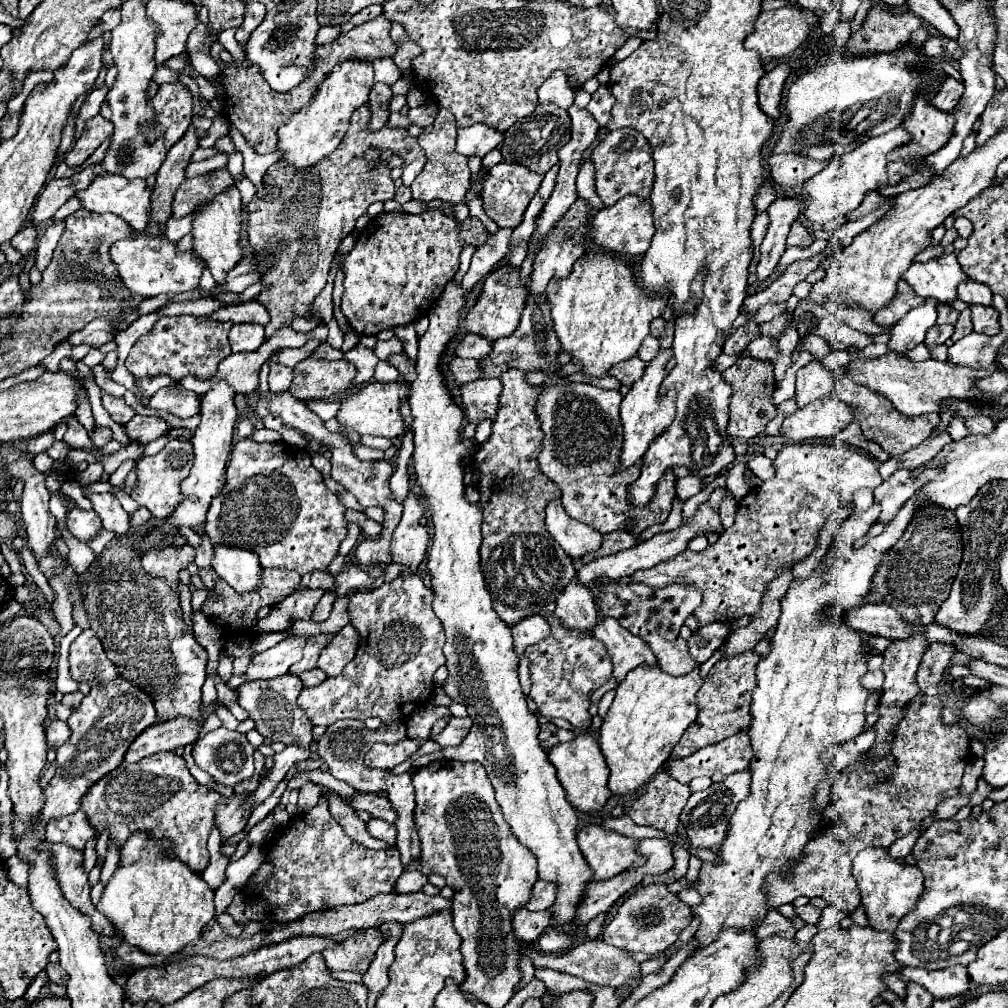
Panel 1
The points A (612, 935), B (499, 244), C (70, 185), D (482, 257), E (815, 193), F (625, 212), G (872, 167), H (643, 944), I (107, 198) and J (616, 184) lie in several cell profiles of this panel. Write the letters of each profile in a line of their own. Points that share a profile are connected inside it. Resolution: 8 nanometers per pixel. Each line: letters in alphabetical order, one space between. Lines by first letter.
A H
B D
C
E G
F
I
J

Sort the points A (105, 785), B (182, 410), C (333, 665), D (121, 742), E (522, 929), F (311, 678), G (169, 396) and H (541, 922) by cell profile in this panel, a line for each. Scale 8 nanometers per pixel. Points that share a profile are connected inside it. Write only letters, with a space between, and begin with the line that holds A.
A
B G
C
D
E H
F

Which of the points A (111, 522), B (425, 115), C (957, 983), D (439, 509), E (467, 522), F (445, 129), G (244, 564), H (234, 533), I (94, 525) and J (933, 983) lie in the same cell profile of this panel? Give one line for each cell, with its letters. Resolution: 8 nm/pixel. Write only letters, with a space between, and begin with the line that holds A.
A
B
C J
D E
F
G
H
I

